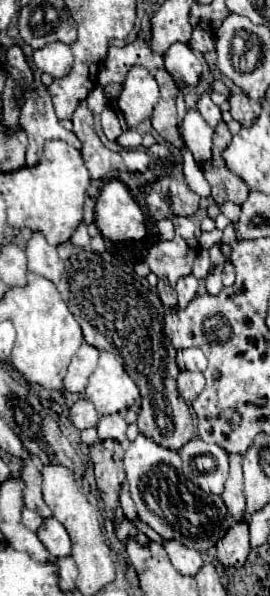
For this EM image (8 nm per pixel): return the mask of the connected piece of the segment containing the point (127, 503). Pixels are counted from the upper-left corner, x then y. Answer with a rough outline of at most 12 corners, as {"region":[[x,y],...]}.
{"region":[[129,485],[121,487],[121,507],[129,519],[137,517]]}

